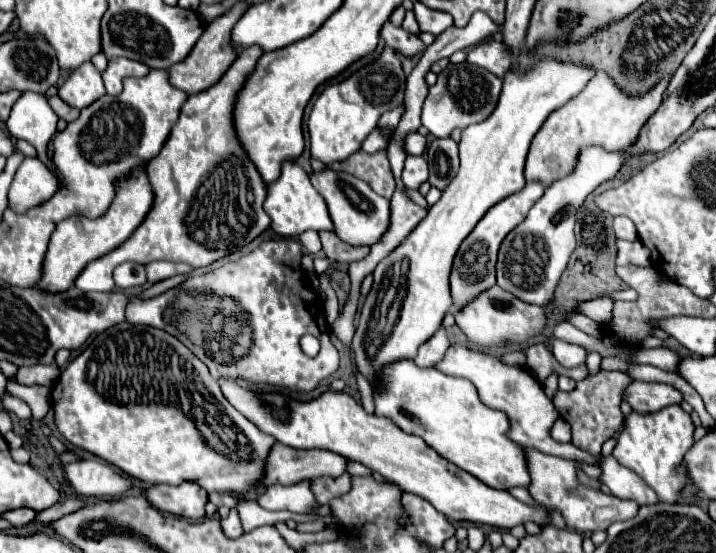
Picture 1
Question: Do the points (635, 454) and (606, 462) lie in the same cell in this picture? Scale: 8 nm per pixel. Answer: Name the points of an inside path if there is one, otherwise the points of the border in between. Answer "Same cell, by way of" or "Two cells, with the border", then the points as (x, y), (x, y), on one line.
Two cells, with the border (612, 455), (620, 464), (636, 472), (650, 488), (653, 488), (654, 492), (658, 495), (659, 501)

